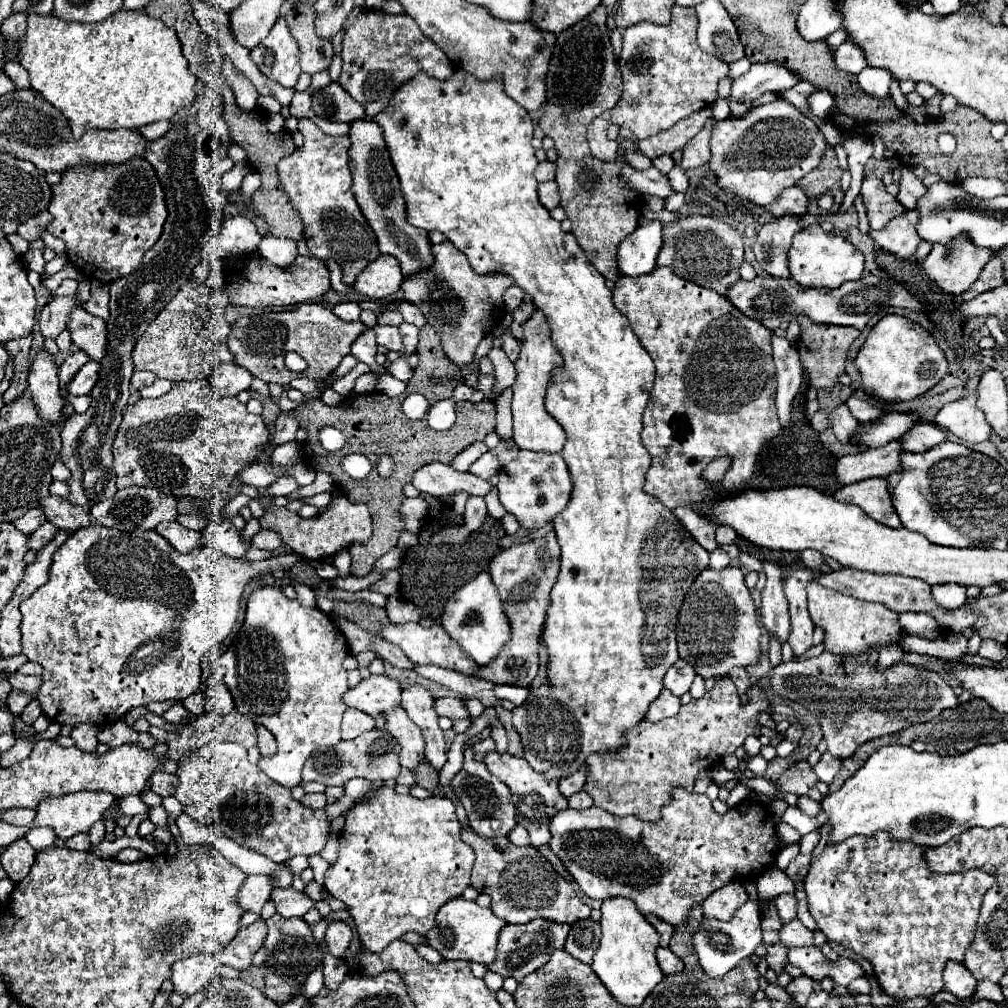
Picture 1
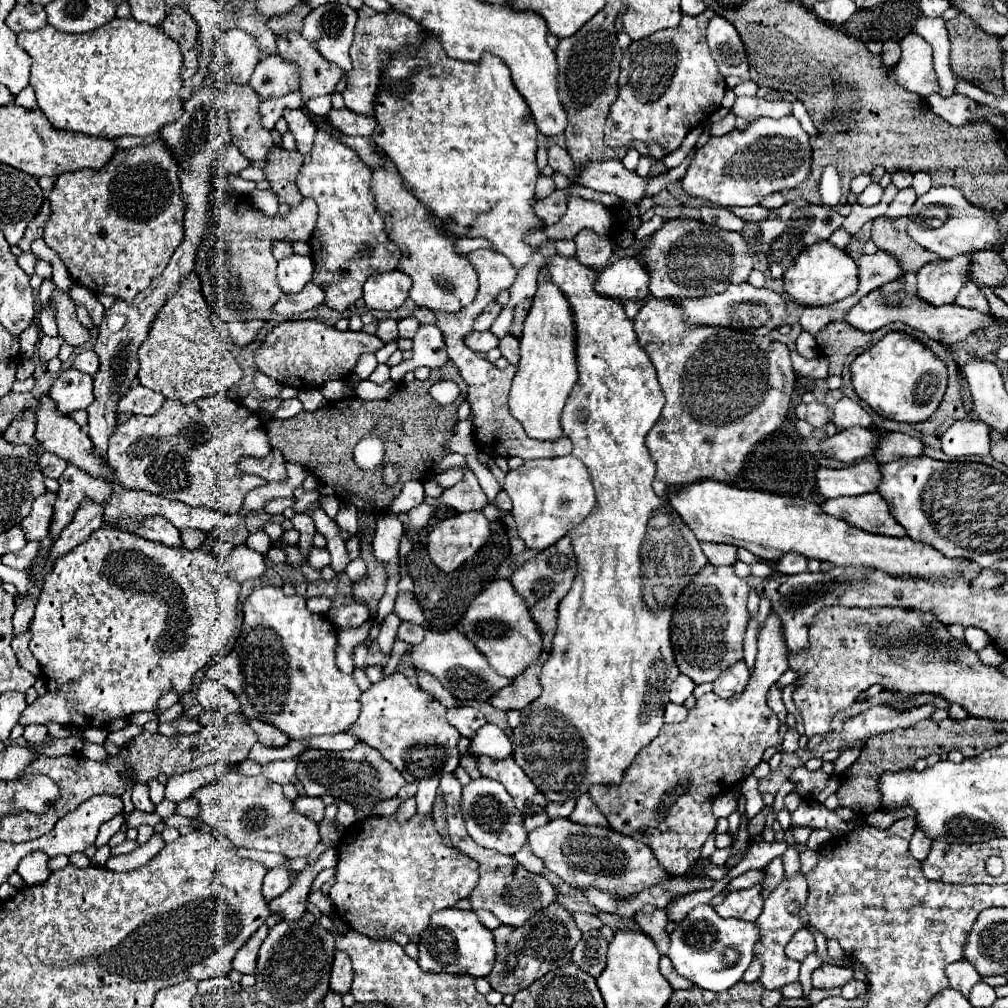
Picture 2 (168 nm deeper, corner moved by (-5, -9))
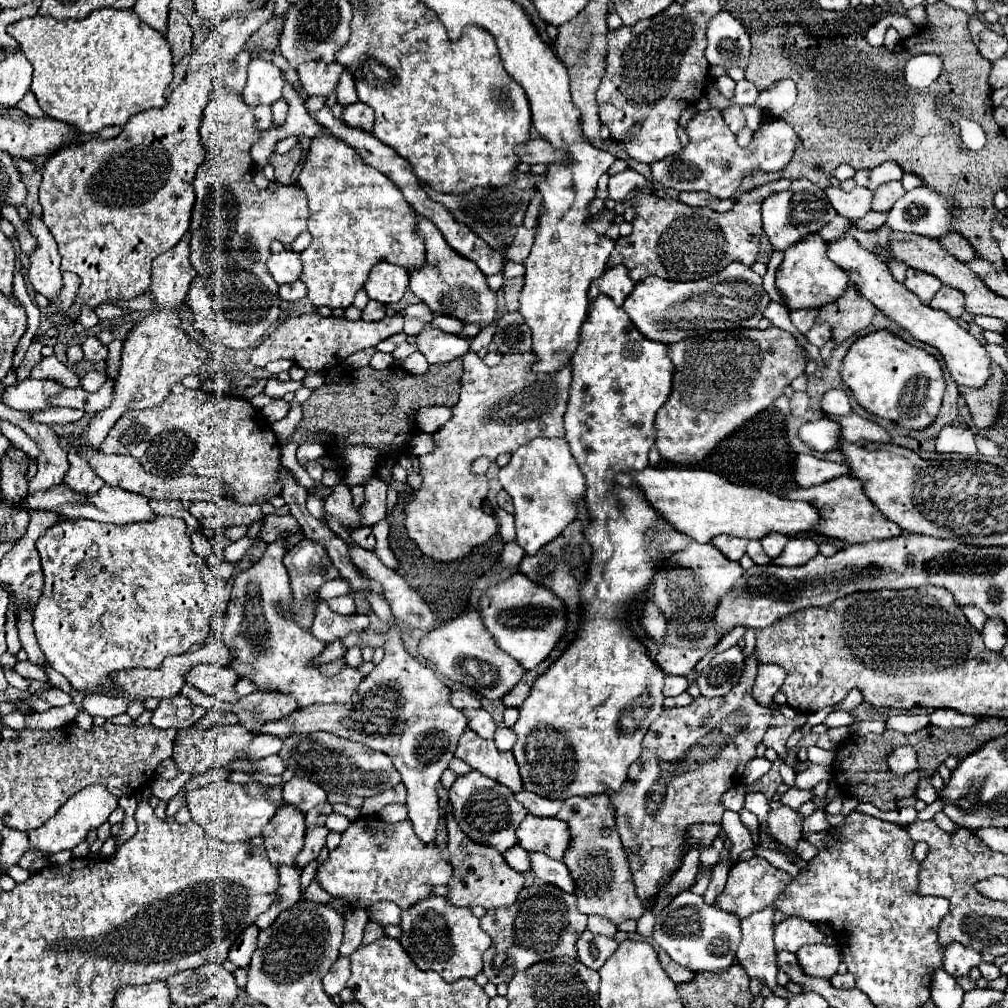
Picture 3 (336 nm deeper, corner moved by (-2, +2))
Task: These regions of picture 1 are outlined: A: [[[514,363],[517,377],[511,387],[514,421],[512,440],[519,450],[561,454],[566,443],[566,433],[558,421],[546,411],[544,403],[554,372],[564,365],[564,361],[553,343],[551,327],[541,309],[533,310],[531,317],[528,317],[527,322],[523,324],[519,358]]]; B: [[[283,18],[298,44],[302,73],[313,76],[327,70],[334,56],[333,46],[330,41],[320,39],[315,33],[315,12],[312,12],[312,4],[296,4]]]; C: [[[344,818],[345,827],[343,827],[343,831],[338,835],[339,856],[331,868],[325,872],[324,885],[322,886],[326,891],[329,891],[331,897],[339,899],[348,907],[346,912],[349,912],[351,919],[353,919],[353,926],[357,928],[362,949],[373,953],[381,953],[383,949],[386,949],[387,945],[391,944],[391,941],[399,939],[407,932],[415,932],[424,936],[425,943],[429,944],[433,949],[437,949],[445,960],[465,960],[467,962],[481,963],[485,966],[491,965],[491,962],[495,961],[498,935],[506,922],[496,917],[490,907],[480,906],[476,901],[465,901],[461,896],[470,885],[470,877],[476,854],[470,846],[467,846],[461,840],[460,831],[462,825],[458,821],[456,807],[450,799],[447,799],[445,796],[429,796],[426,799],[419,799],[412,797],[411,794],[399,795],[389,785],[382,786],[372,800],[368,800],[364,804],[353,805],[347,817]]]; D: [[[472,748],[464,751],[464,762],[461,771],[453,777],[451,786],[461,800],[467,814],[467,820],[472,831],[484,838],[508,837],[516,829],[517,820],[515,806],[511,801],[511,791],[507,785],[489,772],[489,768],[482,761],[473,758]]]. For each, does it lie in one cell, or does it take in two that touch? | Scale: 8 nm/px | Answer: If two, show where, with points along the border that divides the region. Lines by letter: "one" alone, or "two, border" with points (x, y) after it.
A: one
B: one
C: two, border (460, 896), (447, 900), (436, 911), (434, 924), (423, 935)
D: one

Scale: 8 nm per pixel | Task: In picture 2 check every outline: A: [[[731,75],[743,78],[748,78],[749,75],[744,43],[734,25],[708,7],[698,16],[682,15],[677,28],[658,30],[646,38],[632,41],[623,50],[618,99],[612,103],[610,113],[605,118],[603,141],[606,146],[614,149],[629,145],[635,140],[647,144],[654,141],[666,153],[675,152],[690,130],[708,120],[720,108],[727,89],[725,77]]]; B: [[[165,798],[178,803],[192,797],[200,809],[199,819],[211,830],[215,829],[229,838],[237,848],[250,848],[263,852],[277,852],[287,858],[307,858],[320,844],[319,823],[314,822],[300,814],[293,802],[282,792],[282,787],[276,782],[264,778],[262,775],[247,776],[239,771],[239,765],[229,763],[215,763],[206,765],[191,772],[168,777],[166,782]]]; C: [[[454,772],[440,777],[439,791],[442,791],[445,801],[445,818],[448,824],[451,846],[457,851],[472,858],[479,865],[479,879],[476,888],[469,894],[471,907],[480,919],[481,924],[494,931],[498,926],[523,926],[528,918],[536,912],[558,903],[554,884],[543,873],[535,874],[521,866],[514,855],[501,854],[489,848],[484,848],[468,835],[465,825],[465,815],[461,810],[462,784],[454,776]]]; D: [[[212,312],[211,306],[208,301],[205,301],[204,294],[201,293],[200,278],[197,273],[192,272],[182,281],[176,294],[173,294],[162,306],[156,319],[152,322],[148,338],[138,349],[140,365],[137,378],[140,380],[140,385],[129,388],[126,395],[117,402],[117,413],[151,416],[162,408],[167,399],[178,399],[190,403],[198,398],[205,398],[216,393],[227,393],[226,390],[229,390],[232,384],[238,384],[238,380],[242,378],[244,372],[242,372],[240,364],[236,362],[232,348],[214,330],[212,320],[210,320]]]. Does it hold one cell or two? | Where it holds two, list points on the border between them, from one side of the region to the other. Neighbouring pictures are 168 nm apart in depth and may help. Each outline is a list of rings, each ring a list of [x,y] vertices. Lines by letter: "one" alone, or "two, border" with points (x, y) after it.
A: two, border (714, 14), (707, 21), (705, 39), (718, 70), (725, 76)
B: two, border (231, 765), (215, 779), (200, 785), (191, 796)
C: two, border (474, 910), (480, 908), (487, 909), (501, 924)
D: two, border (140, 385), (145, 385), (167, 398)

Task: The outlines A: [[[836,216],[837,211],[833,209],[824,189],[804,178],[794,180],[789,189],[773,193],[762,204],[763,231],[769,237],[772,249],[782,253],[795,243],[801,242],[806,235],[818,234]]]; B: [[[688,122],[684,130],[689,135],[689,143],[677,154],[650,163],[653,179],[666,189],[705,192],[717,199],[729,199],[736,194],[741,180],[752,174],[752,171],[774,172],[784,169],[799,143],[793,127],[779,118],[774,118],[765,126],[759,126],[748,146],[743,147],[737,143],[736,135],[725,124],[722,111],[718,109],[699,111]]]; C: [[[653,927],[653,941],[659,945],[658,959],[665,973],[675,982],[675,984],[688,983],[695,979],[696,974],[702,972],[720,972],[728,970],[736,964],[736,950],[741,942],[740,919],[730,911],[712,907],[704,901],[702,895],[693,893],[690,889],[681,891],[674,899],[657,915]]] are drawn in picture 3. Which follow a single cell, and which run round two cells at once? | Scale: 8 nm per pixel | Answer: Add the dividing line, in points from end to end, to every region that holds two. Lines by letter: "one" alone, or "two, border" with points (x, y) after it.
A: one
B: one
C: two, border (660, 950), (664, 950), (677, 963), (686, 966), (695, 974)

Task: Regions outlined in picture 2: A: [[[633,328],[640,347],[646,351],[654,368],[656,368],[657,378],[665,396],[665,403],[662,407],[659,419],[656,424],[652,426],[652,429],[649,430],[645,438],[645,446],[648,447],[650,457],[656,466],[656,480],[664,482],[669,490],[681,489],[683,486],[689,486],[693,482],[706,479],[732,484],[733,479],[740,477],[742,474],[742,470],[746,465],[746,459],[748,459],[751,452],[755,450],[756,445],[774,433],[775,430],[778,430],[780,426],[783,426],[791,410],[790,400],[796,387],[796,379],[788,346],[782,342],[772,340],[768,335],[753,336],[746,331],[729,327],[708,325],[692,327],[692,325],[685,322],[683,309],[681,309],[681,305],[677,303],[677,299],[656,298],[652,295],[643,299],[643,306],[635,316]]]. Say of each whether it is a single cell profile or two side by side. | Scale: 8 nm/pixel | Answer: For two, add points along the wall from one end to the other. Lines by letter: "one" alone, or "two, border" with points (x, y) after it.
A: one

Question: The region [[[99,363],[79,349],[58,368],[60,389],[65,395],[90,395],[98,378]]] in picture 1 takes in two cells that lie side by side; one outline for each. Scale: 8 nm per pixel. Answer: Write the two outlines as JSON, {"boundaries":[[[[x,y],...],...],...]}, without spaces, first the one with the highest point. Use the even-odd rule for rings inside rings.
{"boundaries":[[[[79,349],[75,353],[71,353],[58,368],[58,378],[60,381],[60,389],[63,391],[66,389],[67,382],[73,378],[73,375],[77,373],[78,369],[81,369],[85,363],[88,363],[91,357],[87,355],[87,352]]],[[[94,360],[85,363],[81,369],[77,370],[73,378],[67,382],[63,393],[74,396],[90,395],[98,378],[99,367],[99,363]]]]}

